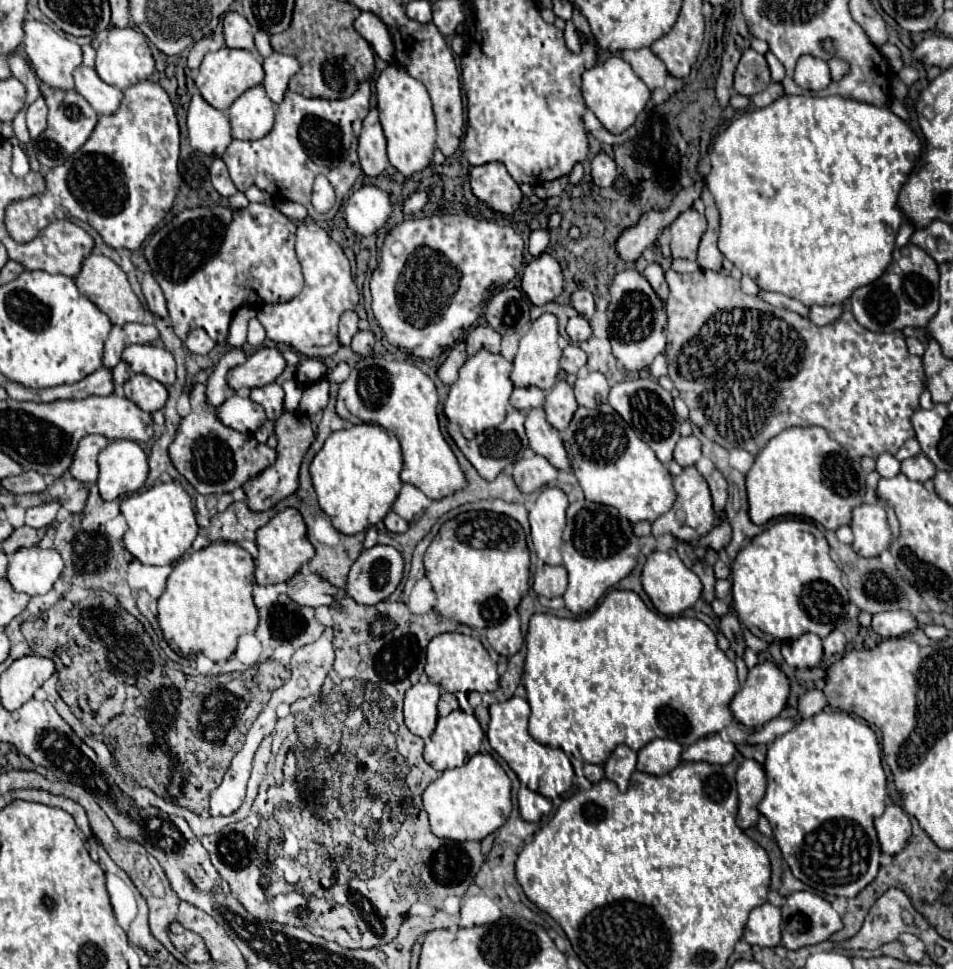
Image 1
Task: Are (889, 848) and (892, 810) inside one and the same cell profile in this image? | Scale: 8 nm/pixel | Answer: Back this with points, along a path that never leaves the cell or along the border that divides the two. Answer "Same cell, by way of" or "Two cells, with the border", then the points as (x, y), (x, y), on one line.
Same cell, by way of (886, 841)

